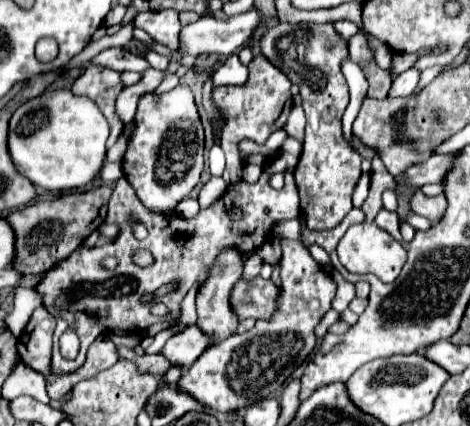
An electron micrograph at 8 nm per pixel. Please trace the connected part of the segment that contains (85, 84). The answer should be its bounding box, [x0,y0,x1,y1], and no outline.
[72,64,124,146]

